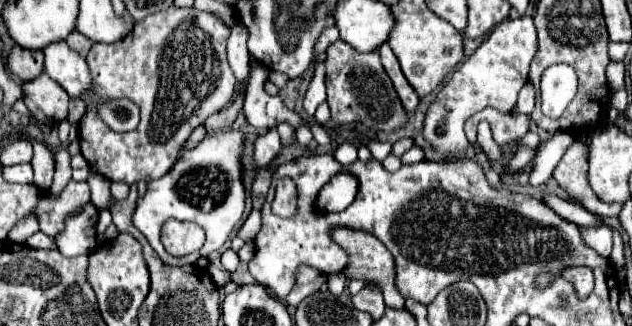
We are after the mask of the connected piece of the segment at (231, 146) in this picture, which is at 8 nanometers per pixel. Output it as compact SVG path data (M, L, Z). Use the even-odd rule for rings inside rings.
M218 131L206 135L200 145L192 151L186 151L178 163L160 179L148 183L144 197L136 201L136 209L132 215L132 225L148 239L156 255L172 267L192 265L198 257L206 257L212 251L218 251L238 225L244 211L244 185L240 175L240 155L242 149L242 133L238 131ZM168 219L192 221L198 223L206 231L206 243L198 253L190 253L186 257L172 257L166 253L160 231Z

